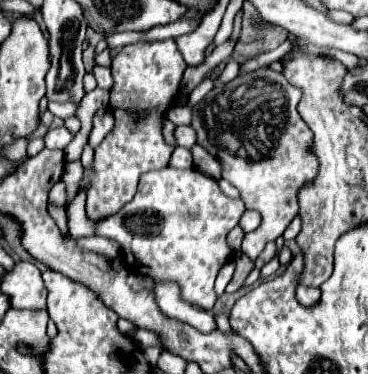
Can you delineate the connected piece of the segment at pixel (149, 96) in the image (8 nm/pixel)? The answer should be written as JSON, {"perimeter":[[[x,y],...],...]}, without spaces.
{"perimeter":[[[175,40],[131,44],[121,48],[121,52],[113,58],[111,72],[115,86],[111,88],[109,104],[113,108],[115,128],[95,148],[95,174],[91,176],[85,172],[83,178],[83,186],[89,182],[87,216],[91,220],[115,214],[135,196],[137,182],[143,172],[167,166],[173,146],[165,144],[163,140],[161,120],[179,92],[179,82],[185,68],[187,64],[175,46]]]}

